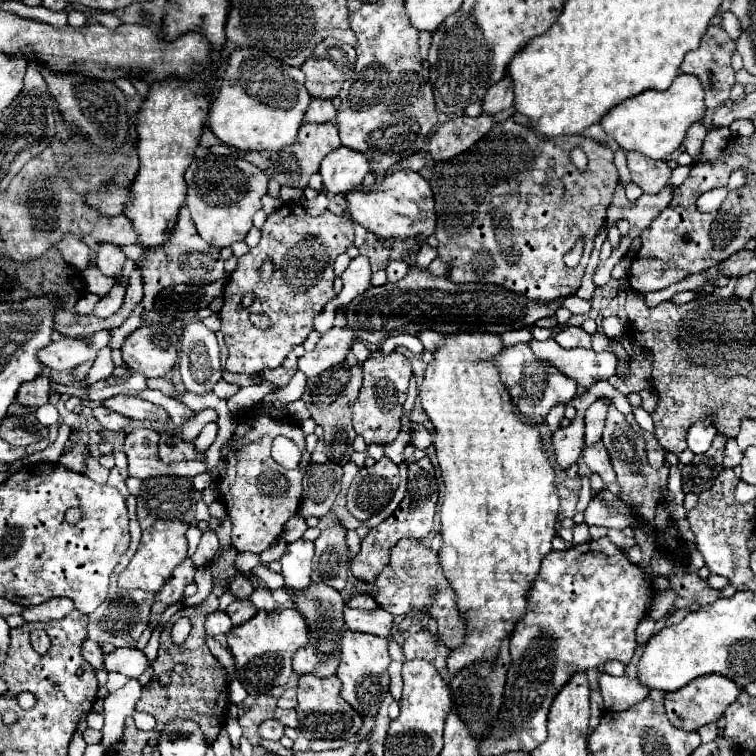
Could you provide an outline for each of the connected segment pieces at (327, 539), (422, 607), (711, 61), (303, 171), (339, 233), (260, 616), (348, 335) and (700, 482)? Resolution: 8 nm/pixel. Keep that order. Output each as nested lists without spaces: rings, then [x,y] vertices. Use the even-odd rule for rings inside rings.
[[[340,523],[326,527],[314,545],[316,555],[312,561],[312,579],[342,591],[350,573],[348,561],[352,559],[346,545],[346,527]]]
[[[402,539],[396,547],[390,549],[390,563],[380,571],[380,575],[372,583],[360,583],[354,587],[358,593],[366,593],[374,597],[378,607],[386,609],[392,615],[408,615],[412,609],[422,611],[428,617],[436,619],[438,635],[444,647],[454,649],[464,643],[466,637],[466,621],[460,619],[458,601],[454,589],[442,573],[438,563],[438,553],[426,547],[418,539]]]
[[[710,25],[706,35],[702,37],[700,47],[696,51],[690,51],[682,61],[680,71],[700,79],[702,89],[704,89],[704,103],[708,109],[714,109],[730,99],[730,89],[734,85],[734,69],[732,69],[730,59],[734,51],[736,51],[736,43],[726,35],[726,31],[722,31],[720,25]]]
[[[330,121],[330,123],[316,123],[316,125],[310,125],[310,123],[304,123],[298,131],[298,141],[290,147],[284,147],[282,151],[278,151],[276,155],[272,155],[270,159],[270,167],[268,167],[268,173],[270,177],[274,177],[280,185],[288,185],[288,187],[298,187],[298,189],[304,189],[310,181],[310,177],[314,173],[318,173],[320,169],[320,161],[334,149],[338,149],[342,143],[340,143],[340,137],[338,137],[338,127],[336,127],[336,121]]]
[[[284,203],[280,209],[268,215],[262,227],[260,245],[238,259],[238,267],[224,287],[220,331],[224,333],[228,347],[226,371],[258,375],[264,369],[276,369],[292,347],[306,341],[308,333],[312,331],[314,317],[336,295],[332,289],[334,259],[350,245],[354,245],[352,221],[332,211],[312,217],[298,203]],[[266,259],[272,261],[274,273],[270,281],[260,281],[260,267]],[[246,291],[256,295],[256,301],[250,307],[242,307],[240,303]],[[250,313],[268,315],[272,319],[272,327],[256,329],[248,319]]]
[[[296,609],[258,611],[248,623],[232,627],[226,633],[226,641],[234,657],[236,679],[244,685],[248,695],[262,695],[288,681],[292,675],[292,655],[308,643],[308,627]]]
[[[332,327],[322,335],[314,351],[298,359],[298,369],[304,371],[306,377],[316,377],[332,365],[342,363],[356,341],[358,337],[350,327]]]
[[[716,435],[716,439],[712,441],[712,447],[706,453],[696,455],[690,465],[682,467],[682,491],[684,493],[700,495],[702,491],[708,491],[714,485],[714,479],[724,469],[722,465],[724,445],[726,445],[726,437]]]

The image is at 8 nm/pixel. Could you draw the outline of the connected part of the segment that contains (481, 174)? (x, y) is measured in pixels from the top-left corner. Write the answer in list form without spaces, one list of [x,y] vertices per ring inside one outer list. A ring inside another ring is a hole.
[[[506,119],[504,123],[496,123],[492,127],[492,131],[488,135],[484,135],[478,143],[474,143],[474,147],[470,147],[468,151],[464,151],[462,155],[458,157],[452,157],[448,161],[438,161],[432,169],[432,177],[430,177],[430,187],[434,191],[434,199],[436,199],[436,217],[438,217],[438,223],[436,223],[436,239],[440,241],[438,245],[438,253],[440,253],[440,259],[444,263],[450,263],[452,265],[452,271],[448,273],[448,277],[454,281],[454,283],[494,283],[498,287],[504,287],[504,289],[510,289],[510,291],[516,291],[516,293],[522,293],[526,295],[528,299],[536,299],[536,301],[552,301],[552,299],[558,299],[558,297],[566,297],[570,293],[576,293],[578,287],[580,287],[580,281],[584,277],[584,269],[588,265],[588,259],[590,259],[590,251],[592,251],[592,245],[594,245],[594,237],[598,233],[598,229],[604,225],[604,219],[606,219],[606,209],[612,201],[612,193],[616,189],[616,183],[618,183],[618,171],[616,171],[616,165],[614,165],[614,153],[610,147],[604,147],[600,143],[596,143],[594,139],[586,139],[582,135],[560,135],[558,139],[542,139],[540,135],[534,135],[534,131],[530,131],[528,127],[512,121],[512,119]],[[574,147],[580,147],[584,149],[586,157],[588,157],[588,167],[584,171],[576,169],[570,161],[570,155],[568,151],[572,151]],[[578,239],[584,239],[584,255],[582,255],[582,261],[578,267],[574,269],[568,269],[562,261],[564,253],[568,253]]]

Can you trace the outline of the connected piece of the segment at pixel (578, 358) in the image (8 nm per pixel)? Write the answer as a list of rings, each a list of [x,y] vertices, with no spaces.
[[[554,339],[530,341],[528,345],[538,359],[550,361],[584,389],[614,375],[614,353],[596,353],[592,349],[562,349]]]

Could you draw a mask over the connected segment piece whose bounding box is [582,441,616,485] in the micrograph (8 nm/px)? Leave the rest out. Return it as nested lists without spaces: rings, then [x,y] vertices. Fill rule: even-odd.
[[[602,441],[590,445],[590,447],[584,447],[582,451],[582,459],[584,463],[602,477],[602,481],[608,485],[608,483],[614,483],[616,481],[616,475],[614,475],[614,469],[612,469],[612,463],[610,463],[610,457],[608,457],[608,451],[604,447]]]

